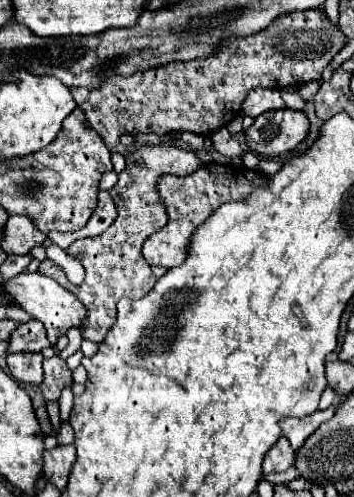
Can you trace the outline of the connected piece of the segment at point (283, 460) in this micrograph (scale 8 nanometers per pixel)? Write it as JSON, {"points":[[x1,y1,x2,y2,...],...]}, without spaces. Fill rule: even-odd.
{"points":[[280,436,278,442,266,452,264,456,264,472,284,472,292,466,292,460,294,460,294,450,290,448,288,444,288,438,286,436]]}

